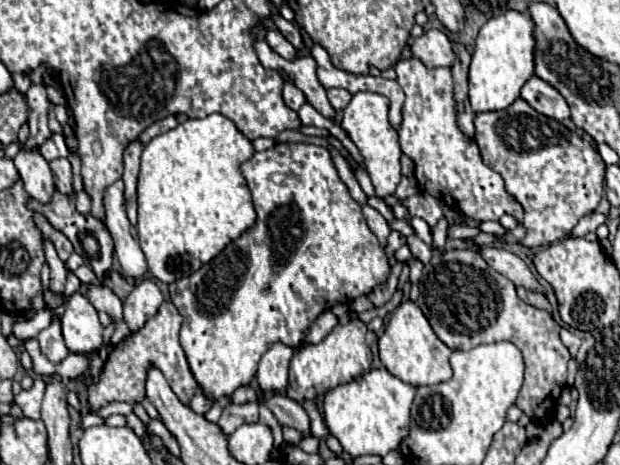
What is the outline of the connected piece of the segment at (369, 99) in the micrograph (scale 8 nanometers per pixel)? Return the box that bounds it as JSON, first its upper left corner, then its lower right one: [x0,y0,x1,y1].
[341,92,401,196]

